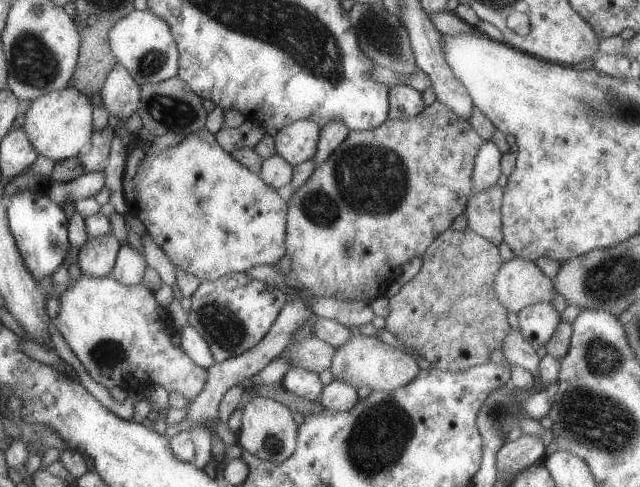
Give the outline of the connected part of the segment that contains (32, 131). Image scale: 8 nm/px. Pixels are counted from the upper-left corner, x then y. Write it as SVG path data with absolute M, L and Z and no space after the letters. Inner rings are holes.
M70 86L46 93L43 97L32 101L25 112L22 128L38 155L48 157L54 162L66 160L78 156L81 150L86 146L89 147L94 132L93 110L91 100Z

